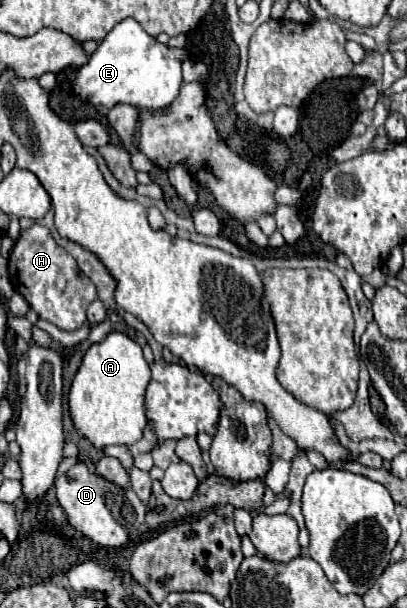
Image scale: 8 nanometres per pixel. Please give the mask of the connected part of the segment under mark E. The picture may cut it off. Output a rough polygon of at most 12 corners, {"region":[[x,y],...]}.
{"region":[[125,19],[75,75],[103,107],[167,107],[187,51]]}

